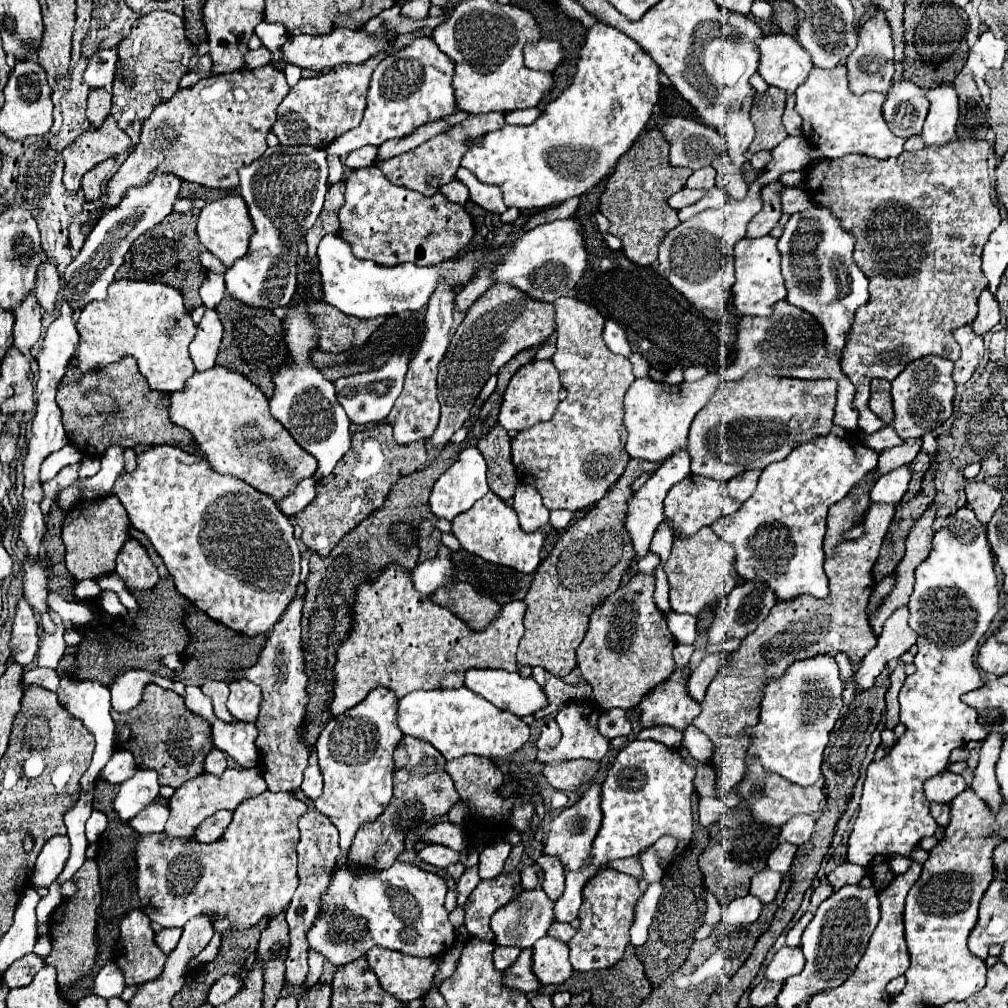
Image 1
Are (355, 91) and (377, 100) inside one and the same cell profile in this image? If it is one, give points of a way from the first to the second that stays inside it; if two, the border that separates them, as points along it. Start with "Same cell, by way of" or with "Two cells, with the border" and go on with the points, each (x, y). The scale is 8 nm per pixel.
Two cells, with the border (325, 149), (336, 138), (357, 128), (361, 124), (363, 113), (367, 106), (366, 94), (370, 87), (372, 74), (376, 66), (386, 58), (388, 52)

